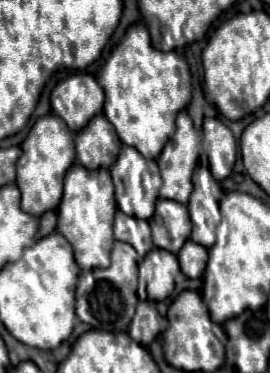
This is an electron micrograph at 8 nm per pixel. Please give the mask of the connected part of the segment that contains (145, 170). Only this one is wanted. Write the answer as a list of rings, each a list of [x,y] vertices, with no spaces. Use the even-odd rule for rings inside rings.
[[[123,146],[121,152],[119,152],[117,162],[107,170],[109,170],[111,182],[113,182],[113,196],[115,196],[115,202],[117,200],[117,212],[121,210],[121,212],[125,212],[129,216],[145,220],[151,218],[155,211],[156,201],[159,198],[159,186],[161,186],[162,182],[156,161],[143,158],[131,146]]]

